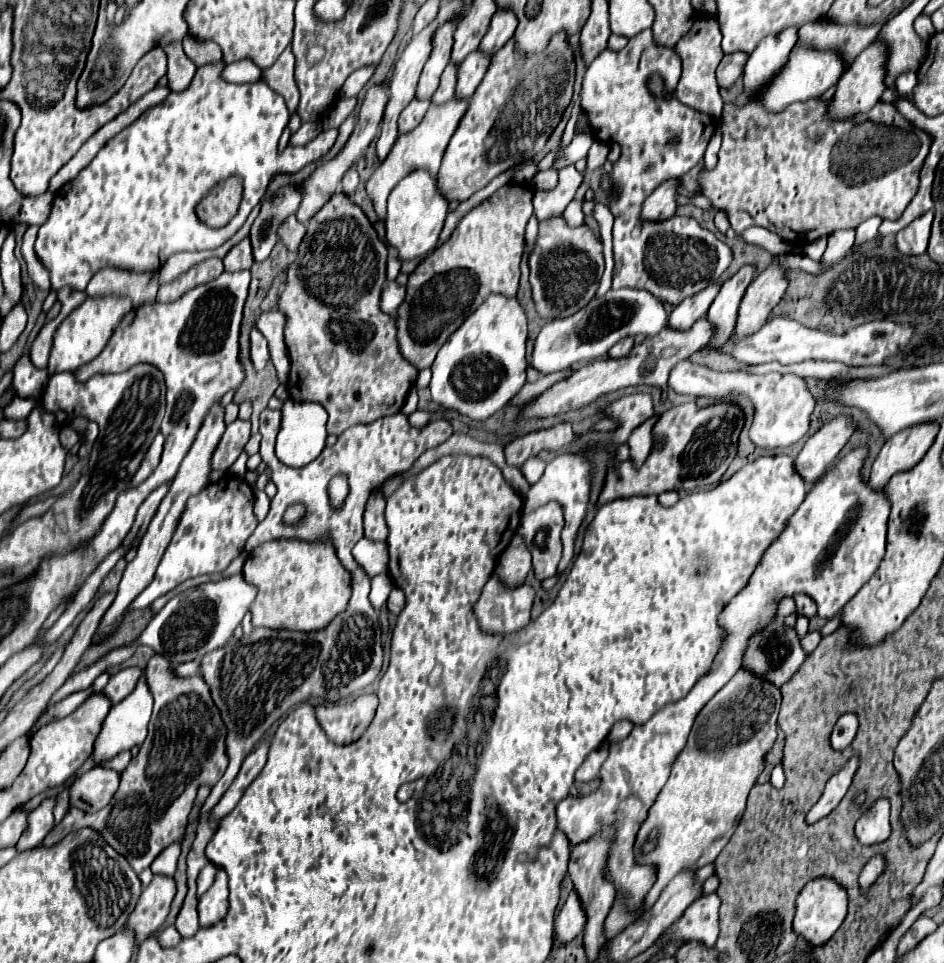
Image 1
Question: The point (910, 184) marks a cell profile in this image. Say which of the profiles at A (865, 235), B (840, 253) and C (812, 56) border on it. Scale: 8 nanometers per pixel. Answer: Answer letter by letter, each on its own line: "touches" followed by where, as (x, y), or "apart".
A: touches (869, 217)
B: touches (840, 229)
C: touches (787, 106)

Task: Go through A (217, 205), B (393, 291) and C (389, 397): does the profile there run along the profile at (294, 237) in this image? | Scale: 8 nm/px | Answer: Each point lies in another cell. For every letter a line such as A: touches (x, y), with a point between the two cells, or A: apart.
A: apart
B: apart
C: touches (301, 238)

